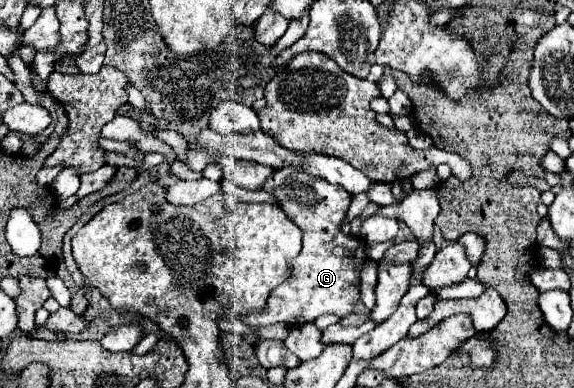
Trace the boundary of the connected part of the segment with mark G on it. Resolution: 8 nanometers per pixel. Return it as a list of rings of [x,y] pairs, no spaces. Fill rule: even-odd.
[[[295,167],[275,169],[263,189],[279,199],[281,209],[303,231],[303,249],[295,257],[293,271],[287,281],[271,291],[267,307],[261,313],[243,315],[241,321],[247,325],[273,325],[279,321],[303,325],[327,313],[335,313],[339,317],[351,315],[355,305],[361,301],[359,285],[365,263],[365,243],[359,237],[355,239],[353,235],[345,235],[339,227],[351,203],[351,195],[341,185],[309,177]]]

